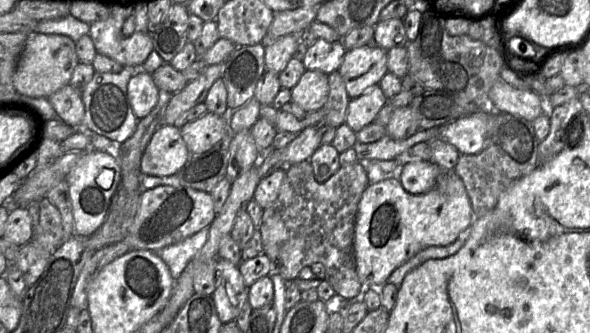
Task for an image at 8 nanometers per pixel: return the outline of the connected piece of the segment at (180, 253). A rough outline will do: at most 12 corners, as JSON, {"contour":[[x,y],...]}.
{"contour":[[209,226],[155,252],[176,280],[206,243]]}

